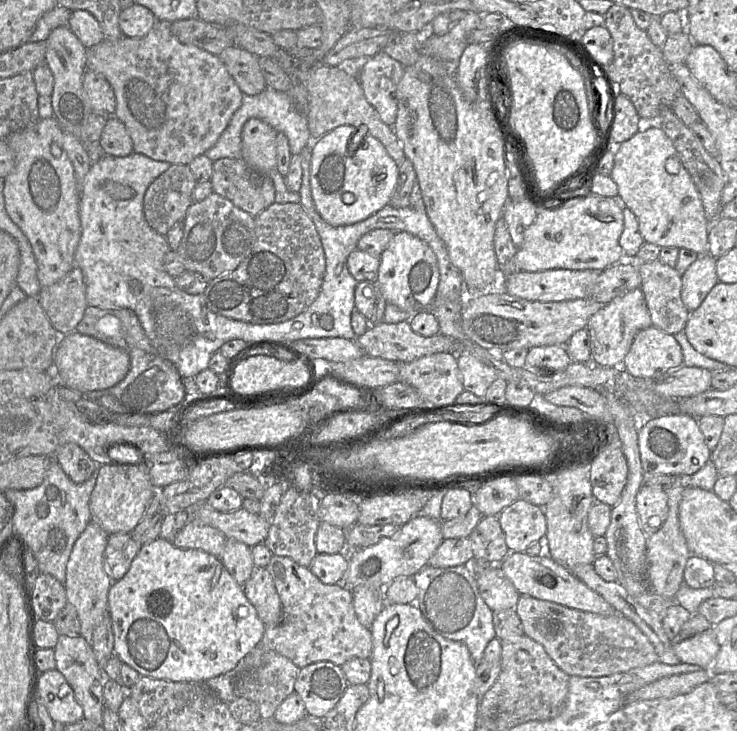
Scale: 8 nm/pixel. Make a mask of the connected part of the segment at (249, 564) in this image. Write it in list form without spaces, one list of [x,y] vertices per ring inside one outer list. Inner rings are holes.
[[[227,538],[221,561],[237,583],[243,587],[254,568],[251,547],[234,538]]]

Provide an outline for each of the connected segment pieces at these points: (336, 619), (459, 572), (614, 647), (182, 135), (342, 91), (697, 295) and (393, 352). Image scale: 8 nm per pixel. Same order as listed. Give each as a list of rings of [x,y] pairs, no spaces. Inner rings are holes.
[[[273,555],[265,568],[280,597],[282,615],[280,624],[265,627],[261,640],[263,648],[288,658],[299,669],[320,661],[341,667],[352,658],[371,658],[372,633],[356,616],[350,588],[343,583],[324,584],[309,567],[301,566],[289,557]]]
[[[427,564],[414,574],[413,580],[418,588],[417,607],[427,624],[442,637],[466,645],[475,665],[483,660],[487,644],[496,637],[493,627],[493,612],[482,599],[476,580],[465,565],[437,568]]]
[[[521,595],[515,608],[524,634],[539,643],[568,676],[602,677],[658,662],[648,638],[619,613],[603,616]]]
[[[157,24],[148,34],[139,38],[122,36],[118,40],[110,41],[103,39],[97,45],[87,49],[87,70],[103,75],[110,83],[115,97],[116,110],[114,116],[126,127],[132,141],[133,152],[141,153],[156,161],[165,161],[172,164],[189,163],[199,155],[205,154],[207,150],[215,145],[222,132],[226,129],[231,117],[240,107],[244,94],[227,71],[224,63],[218,55],[212,54],[195,45],[180,42],[170,31],[168,24]]]
[[[317,65],[308,70],[295,70],[288,73],[294,82],[303,84],[309,95],[308,128],[312,140],[320,139],[338,126],[352,125],[358,132],[352,137],[349,150],[354,151],[366,134],[377,138],[386,148],[398,167],[406,159],[401,143],[393,127],[386,125],[375,108],[367,101],[358,79],[337,66]]]
[[[698,255],[682,275],[681,298],[686,308],[690,312],[696,310],[718,282],[716,258]]]
[[[408,321],[398,323],[381,322],[370,327],[360,336],[356,336],[356,343],[364,355],[380,357],[397,363],[409,363],[424,356],[441,352],[450,352],[456,355],[455,340],[438,333],[434,336],[424,337],[415,333]]]

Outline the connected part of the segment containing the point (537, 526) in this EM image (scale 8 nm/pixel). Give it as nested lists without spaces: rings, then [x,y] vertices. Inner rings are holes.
[[[518,499],[497,516],[512,553],[523,553],[546,534],[544,508]]]

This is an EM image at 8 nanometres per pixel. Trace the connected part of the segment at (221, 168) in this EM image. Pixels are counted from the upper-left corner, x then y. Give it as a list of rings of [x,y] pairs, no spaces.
[[[242,158],[213,162],[210,179],[213,192],[255,217],[275,202],[271,178],[250,168]]]

